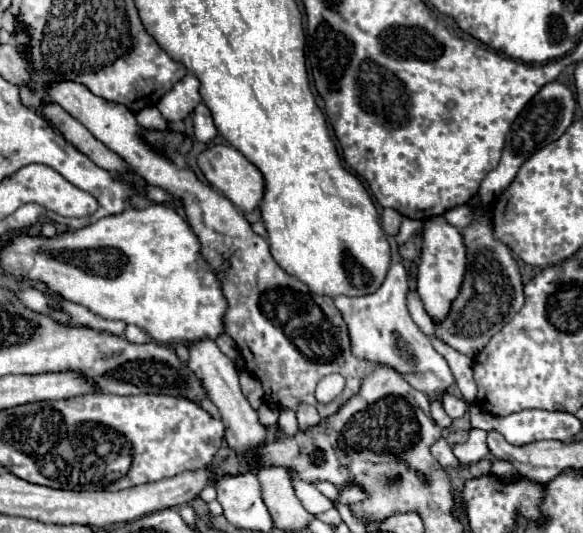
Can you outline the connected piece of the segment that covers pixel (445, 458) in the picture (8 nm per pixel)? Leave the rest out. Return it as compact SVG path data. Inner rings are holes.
M439 438L435 444L431 444L431 454L433 458L441 464L441 466L453 466L453 468L459 468L457 464L457 458L453 456L449 444L445 442L445 438Z

